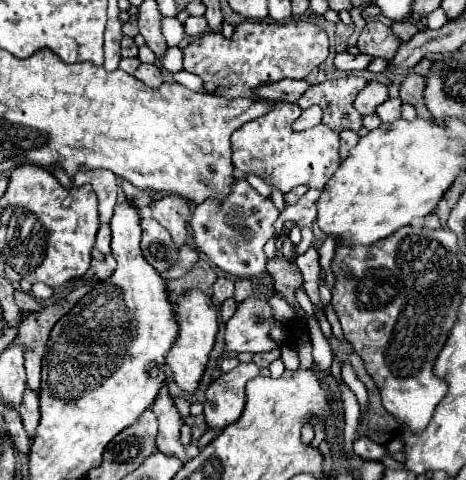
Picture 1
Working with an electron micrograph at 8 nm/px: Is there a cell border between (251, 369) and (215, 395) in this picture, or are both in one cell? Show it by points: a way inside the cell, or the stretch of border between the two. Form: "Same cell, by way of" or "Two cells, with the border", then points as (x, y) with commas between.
Same cell, by way of (232, 383)

